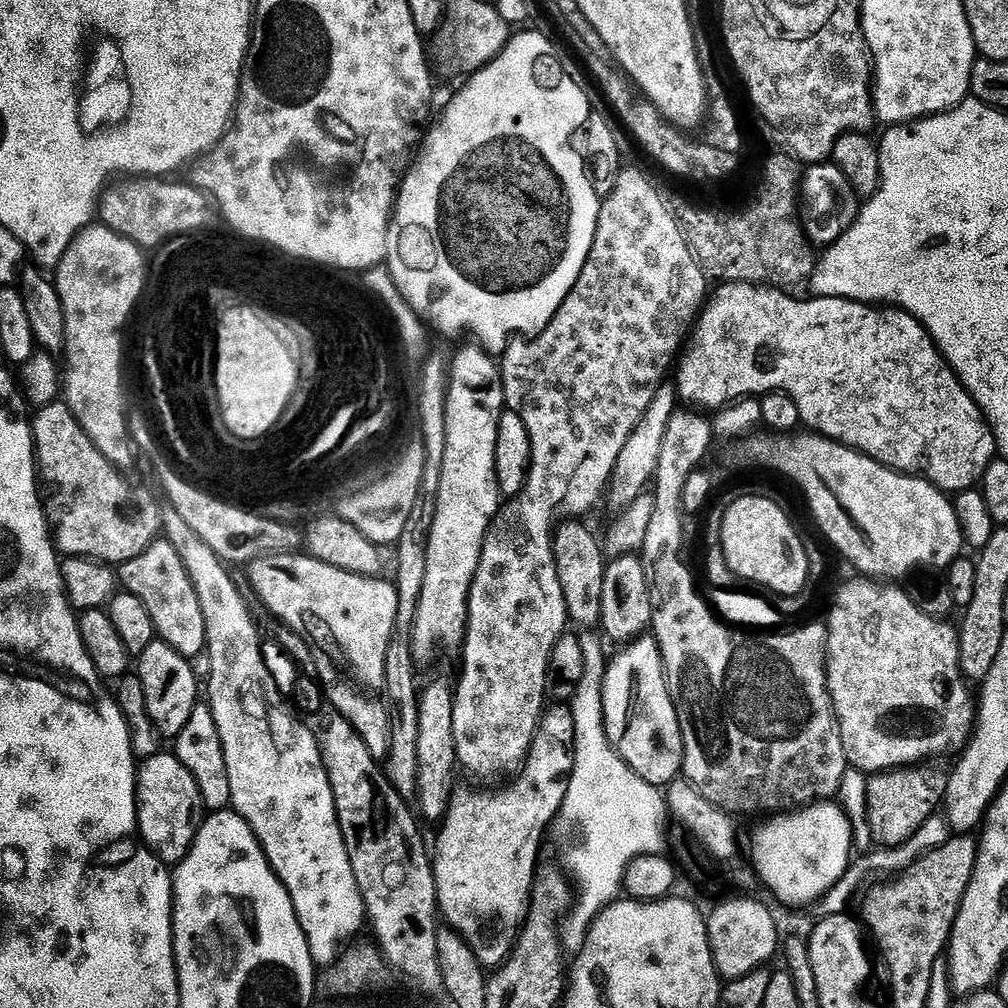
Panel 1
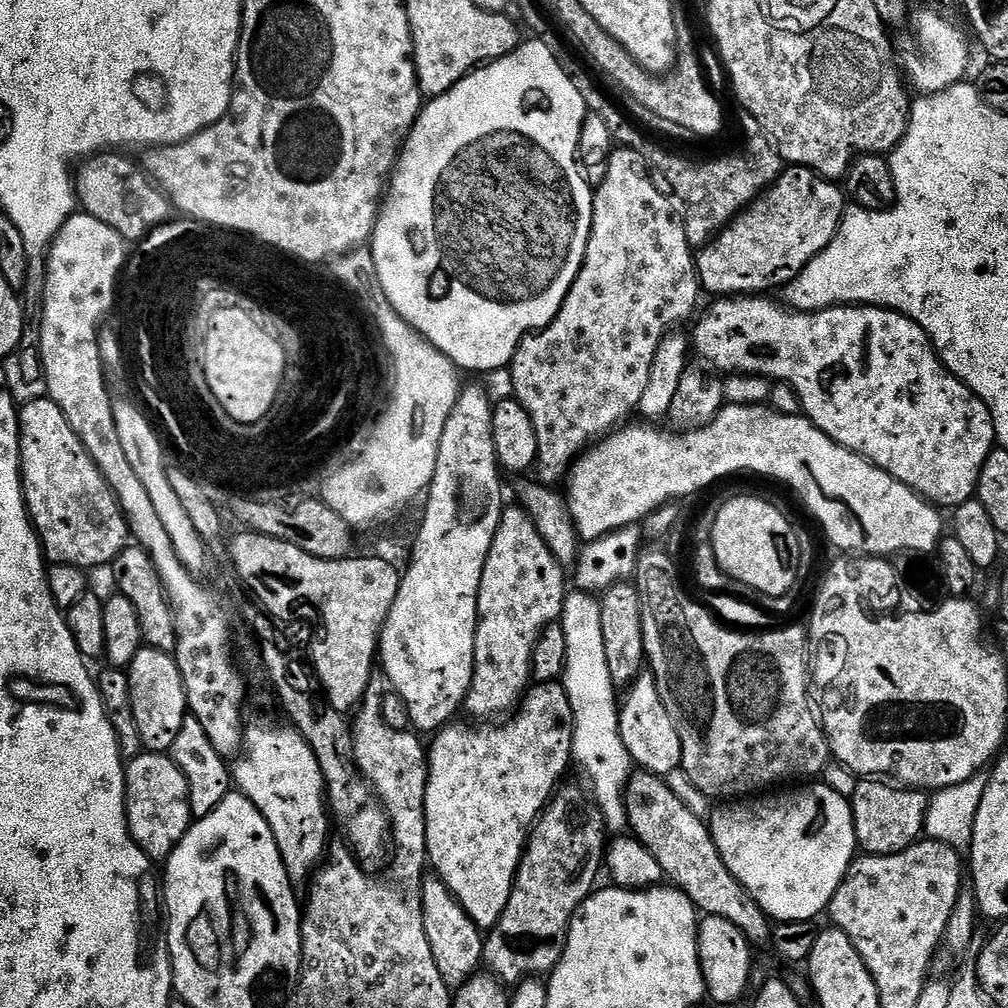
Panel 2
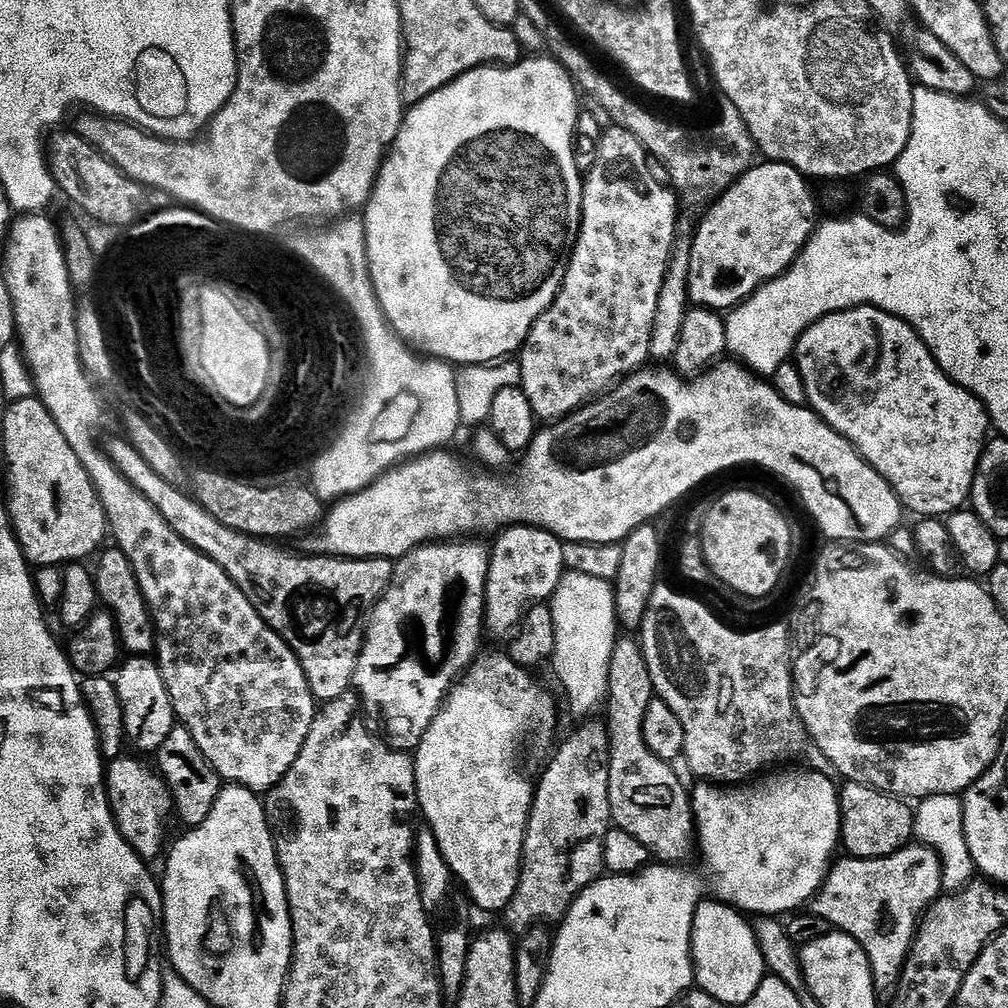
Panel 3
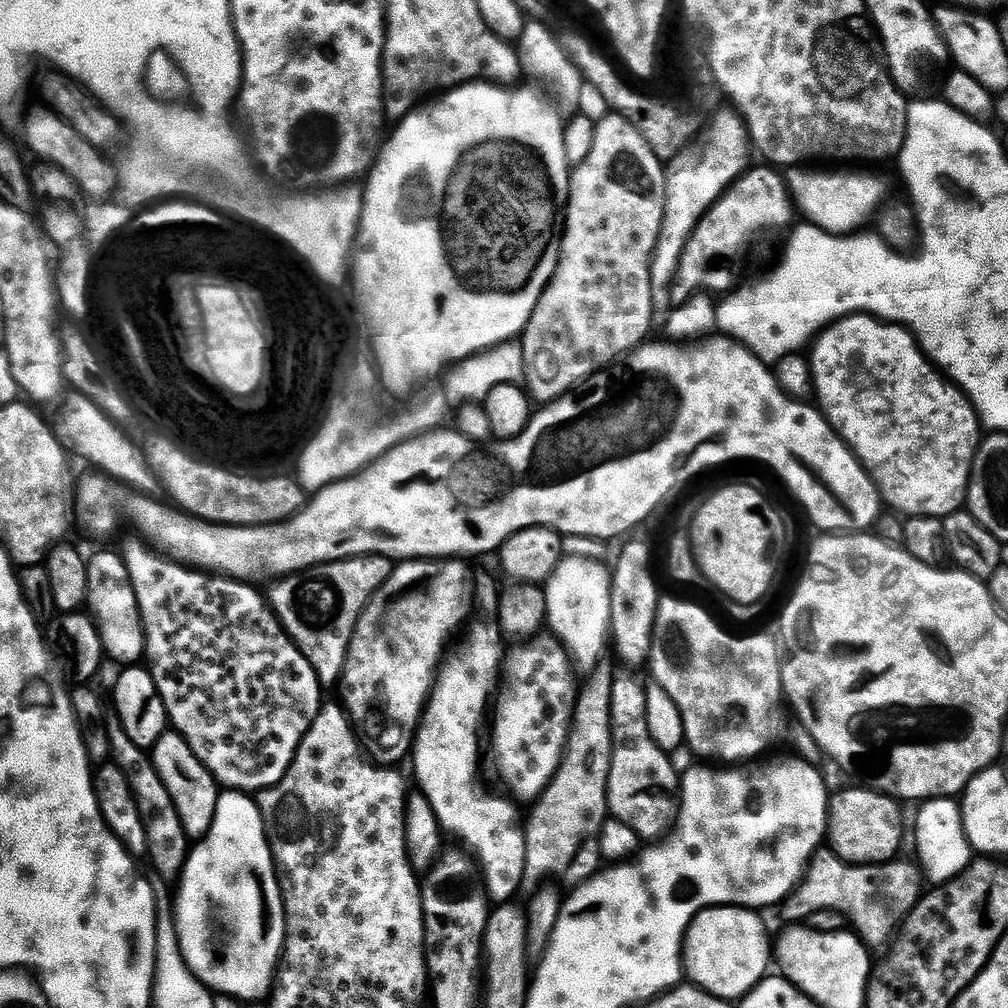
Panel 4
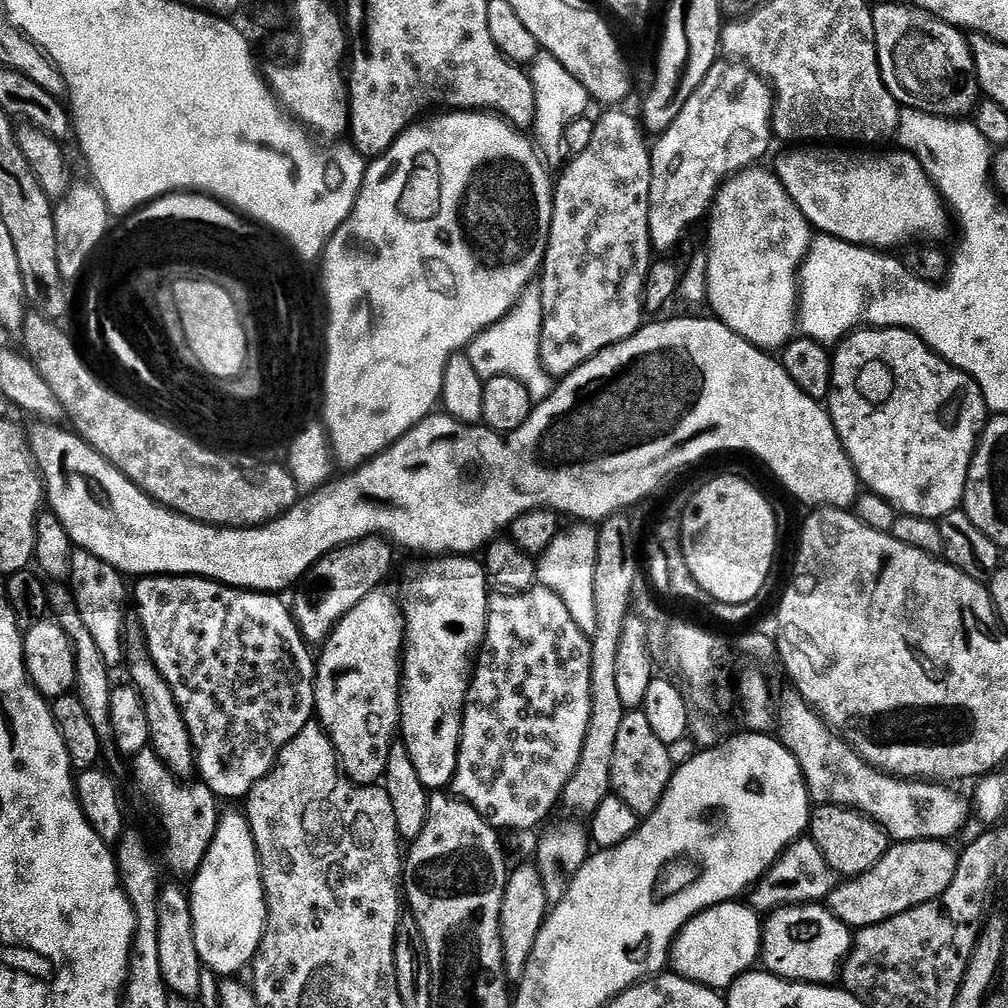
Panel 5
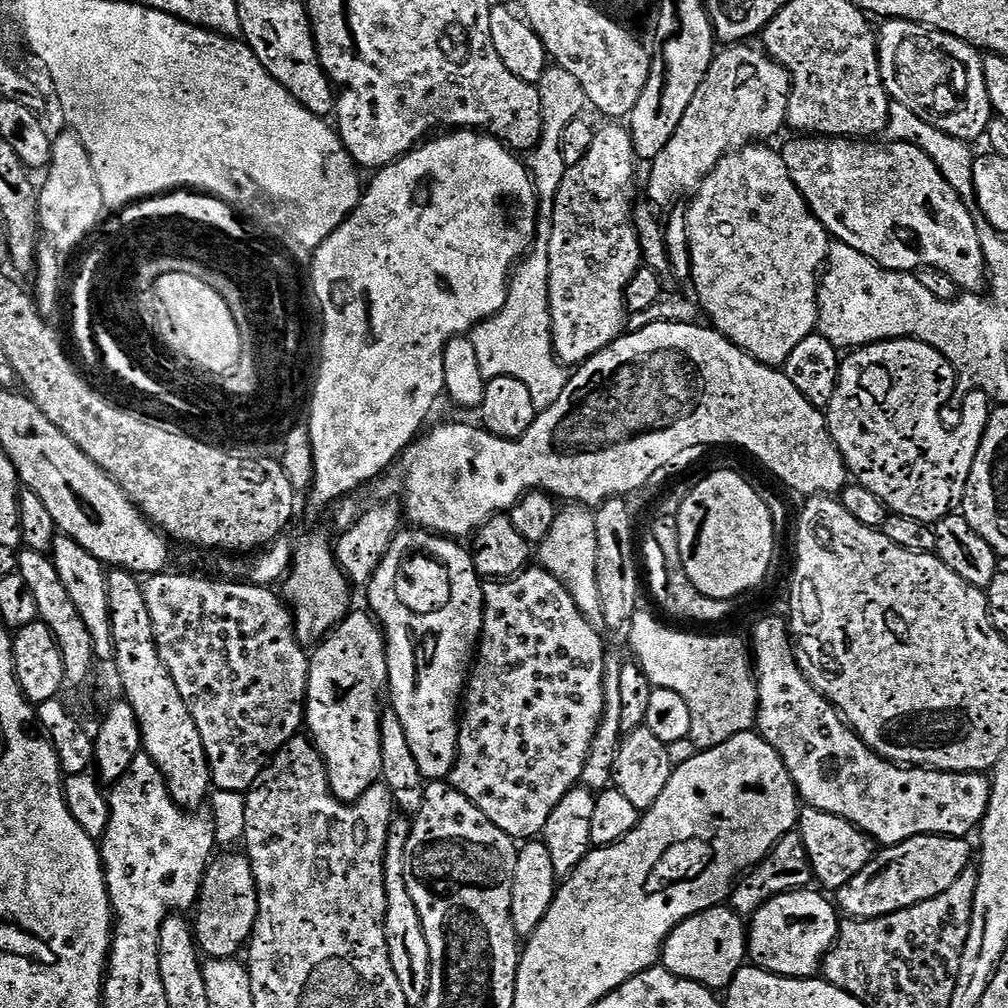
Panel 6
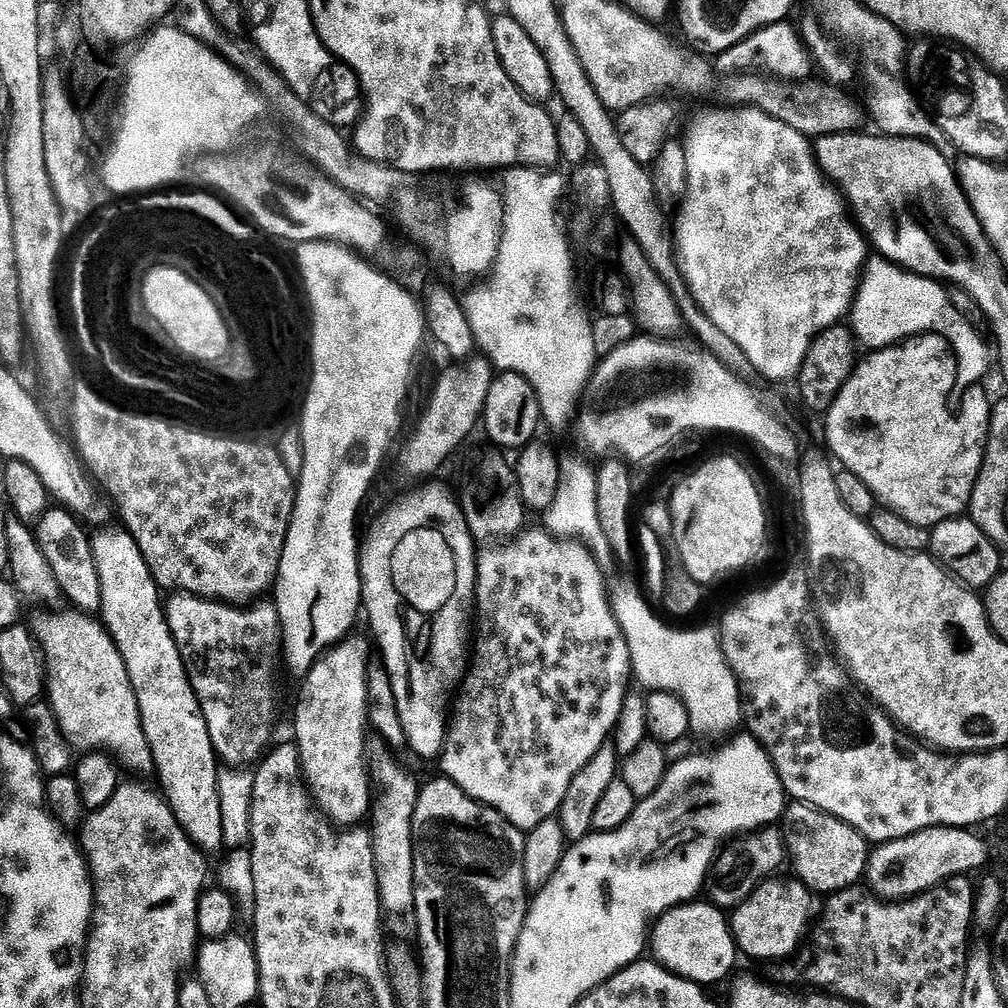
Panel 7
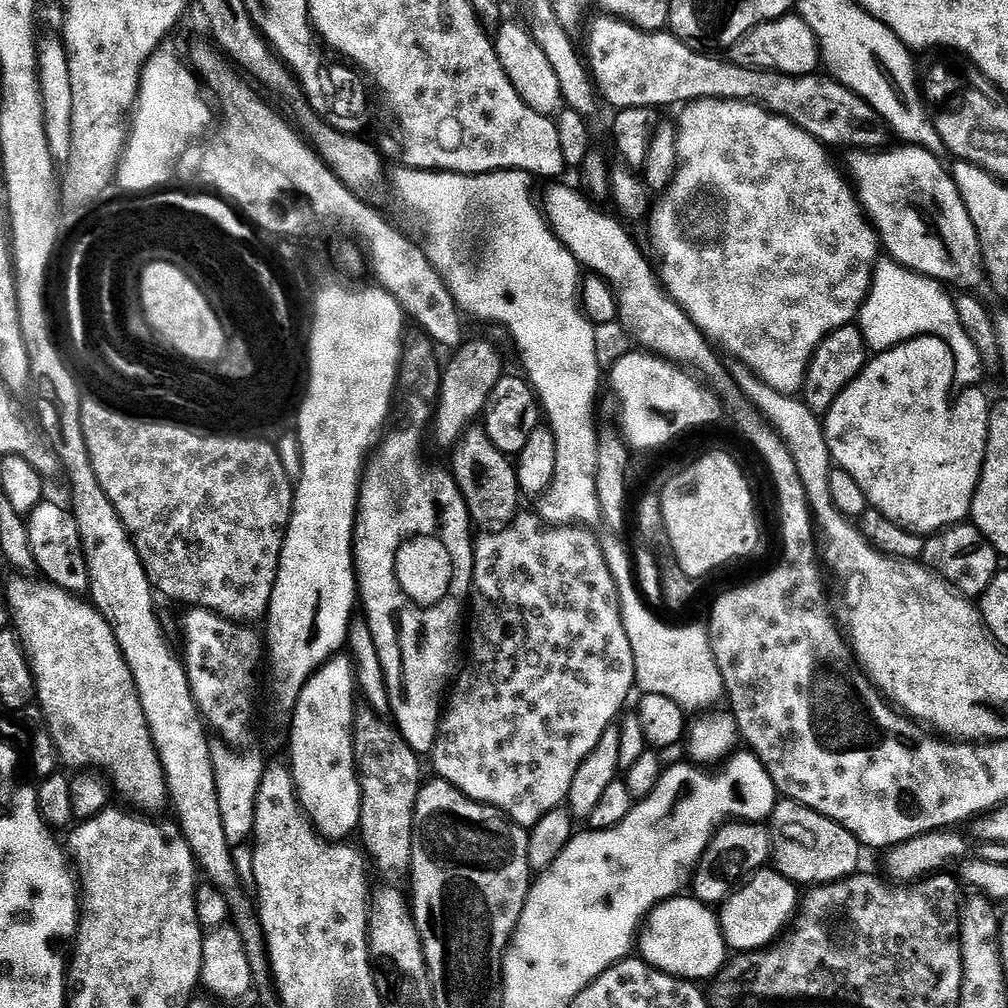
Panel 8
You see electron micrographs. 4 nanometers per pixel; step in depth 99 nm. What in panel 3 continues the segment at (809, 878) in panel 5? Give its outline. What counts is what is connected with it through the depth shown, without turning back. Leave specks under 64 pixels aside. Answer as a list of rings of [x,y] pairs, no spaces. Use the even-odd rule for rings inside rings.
[[[919,842],[873,860],[837,859],[829,867],[819,892],[810,901],[811,915],[826,918],[833,929],[845,932],[868,953],[877,989],[895,989],[928,908],[944,892],[940,856]]]

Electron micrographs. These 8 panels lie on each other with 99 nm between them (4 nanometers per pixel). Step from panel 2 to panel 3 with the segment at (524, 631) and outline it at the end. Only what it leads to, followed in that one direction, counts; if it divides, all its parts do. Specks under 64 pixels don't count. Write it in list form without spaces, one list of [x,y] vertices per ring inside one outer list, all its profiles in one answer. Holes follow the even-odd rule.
[[[531,526],[505,528],[495,537],[488,557],[488,581],[484,587],[486,632],[496,640],[507,641],[516,635],[524,613],[533,604],[551,601],[563,578],[565,541],[553,532]]]

